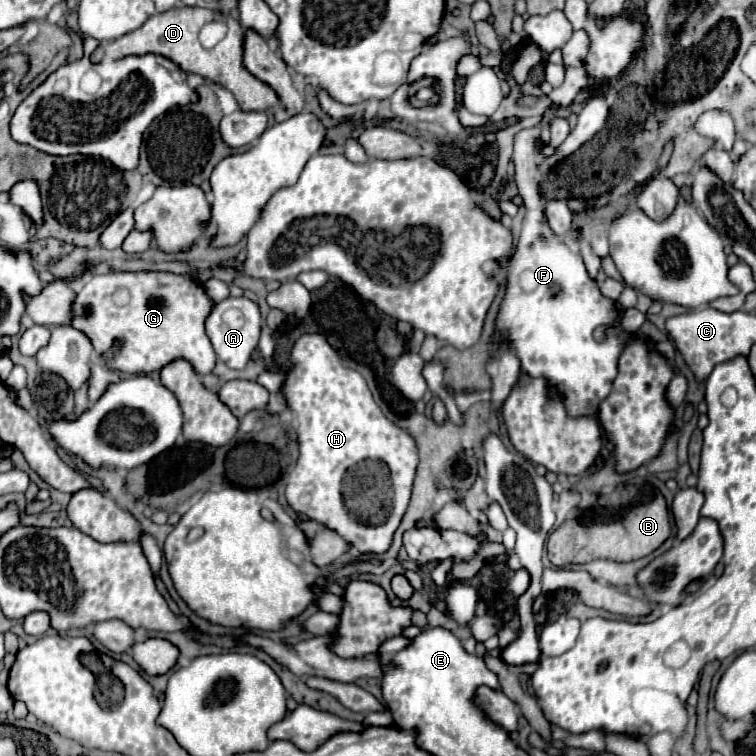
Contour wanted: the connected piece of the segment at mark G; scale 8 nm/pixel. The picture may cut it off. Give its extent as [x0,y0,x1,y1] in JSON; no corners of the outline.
[73,272,215,376]

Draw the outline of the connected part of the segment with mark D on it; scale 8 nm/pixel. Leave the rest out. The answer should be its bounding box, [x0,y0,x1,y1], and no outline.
[101,6,279,112]

